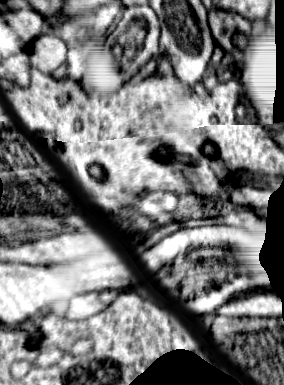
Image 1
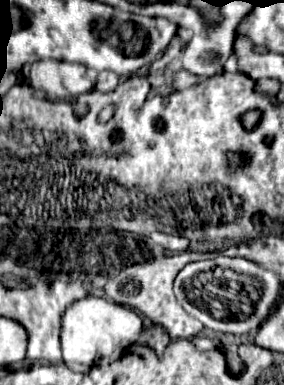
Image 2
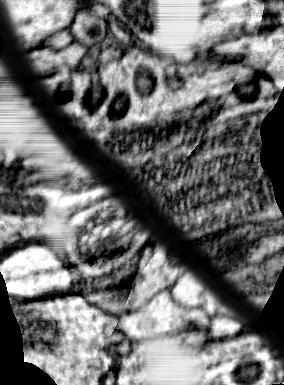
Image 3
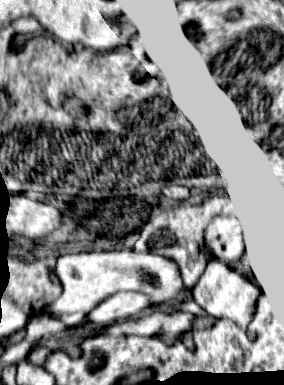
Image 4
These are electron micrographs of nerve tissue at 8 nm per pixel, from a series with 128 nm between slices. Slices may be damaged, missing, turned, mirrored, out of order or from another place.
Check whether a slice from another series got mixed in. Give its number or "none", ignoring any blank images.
none

